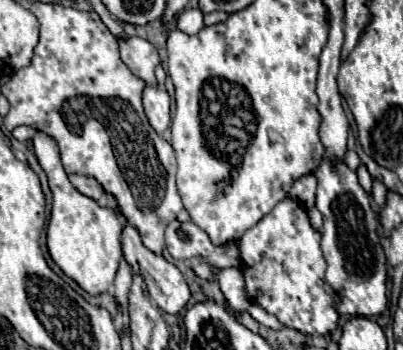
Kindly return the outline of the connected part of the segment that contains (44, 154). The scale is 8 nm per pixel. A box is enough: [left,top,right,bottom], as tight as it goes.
[32,133,126,295]

